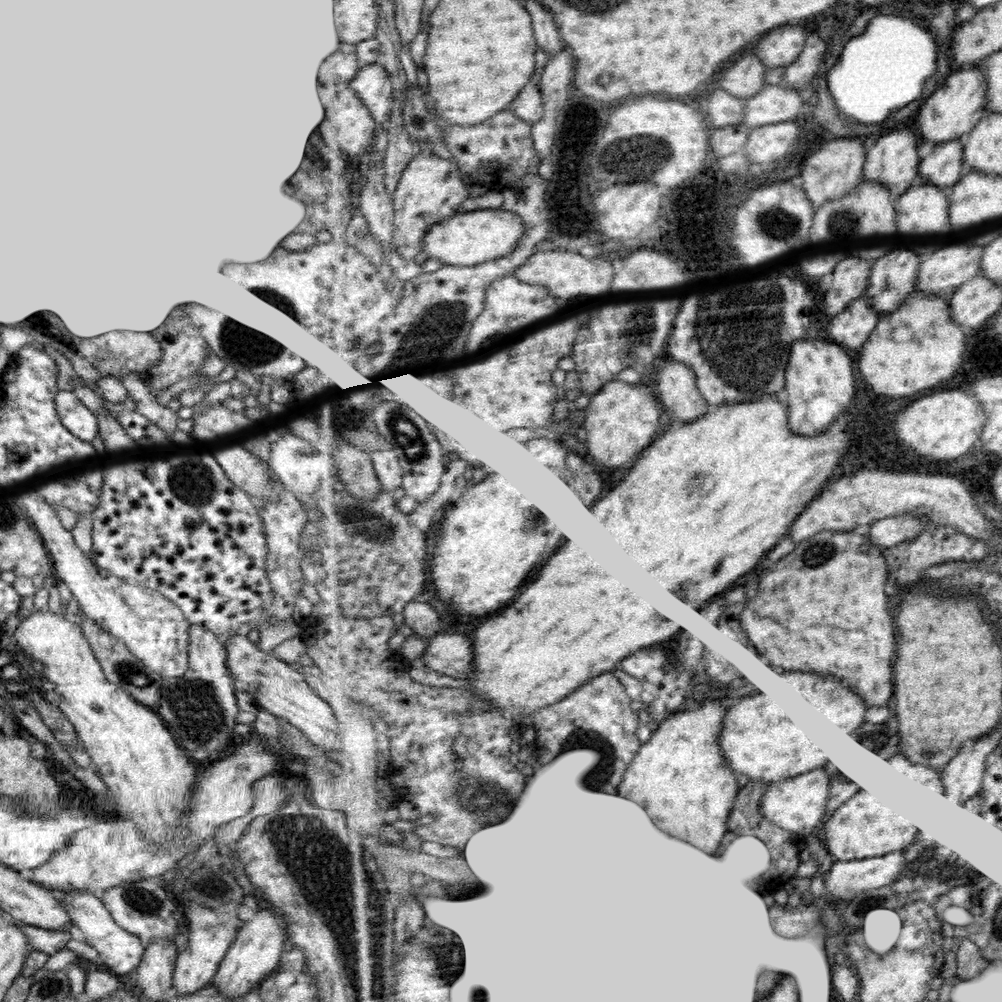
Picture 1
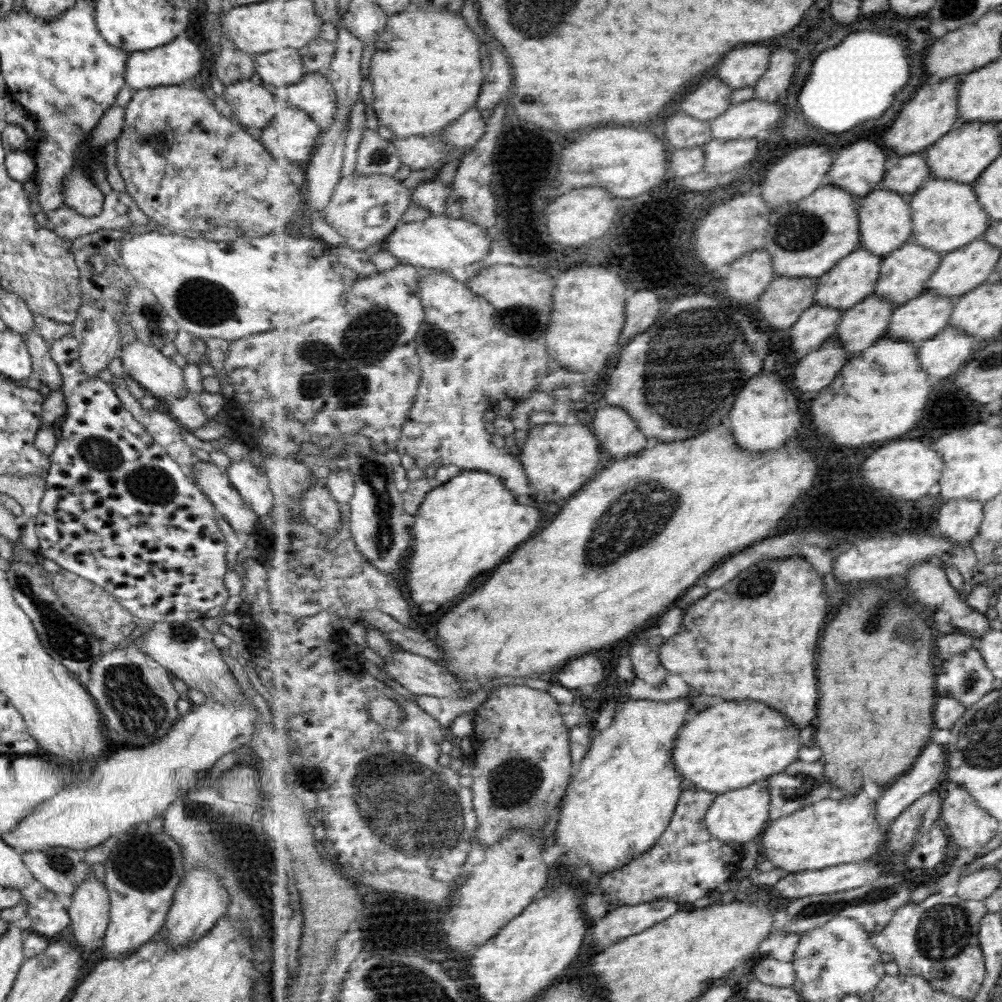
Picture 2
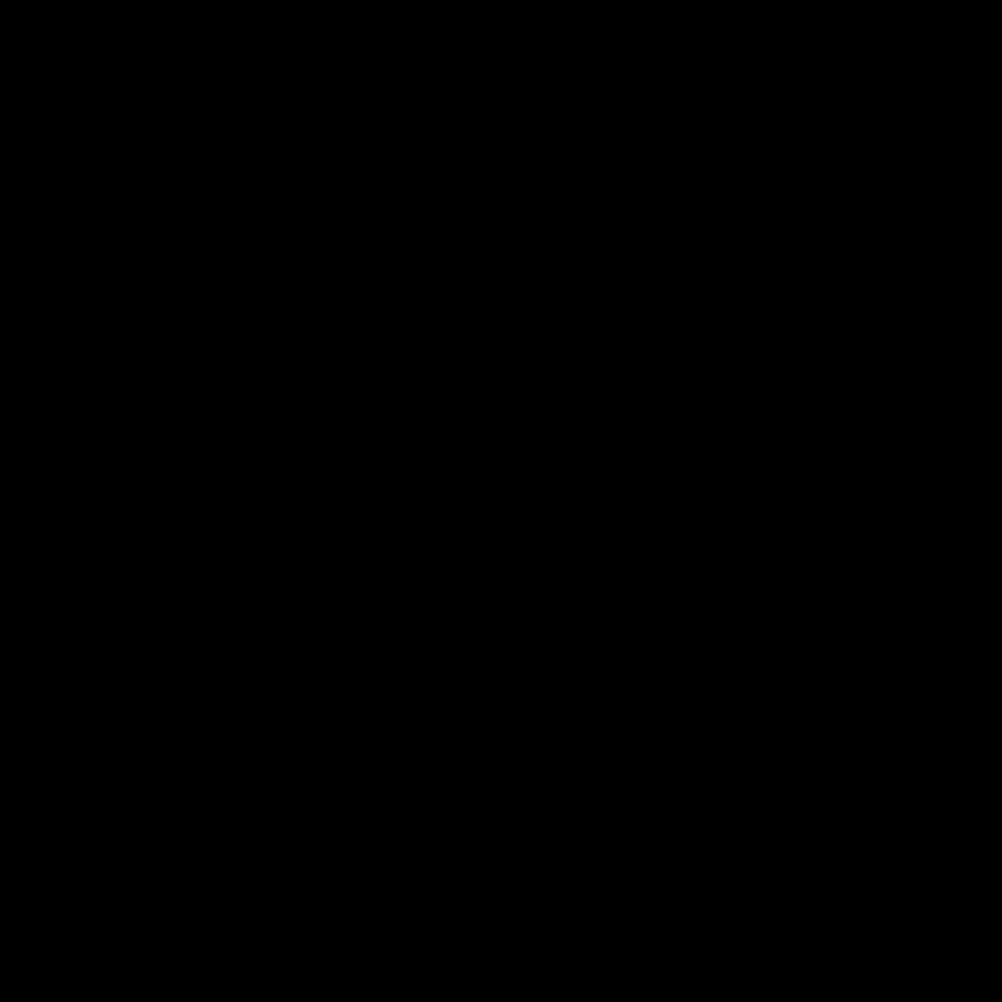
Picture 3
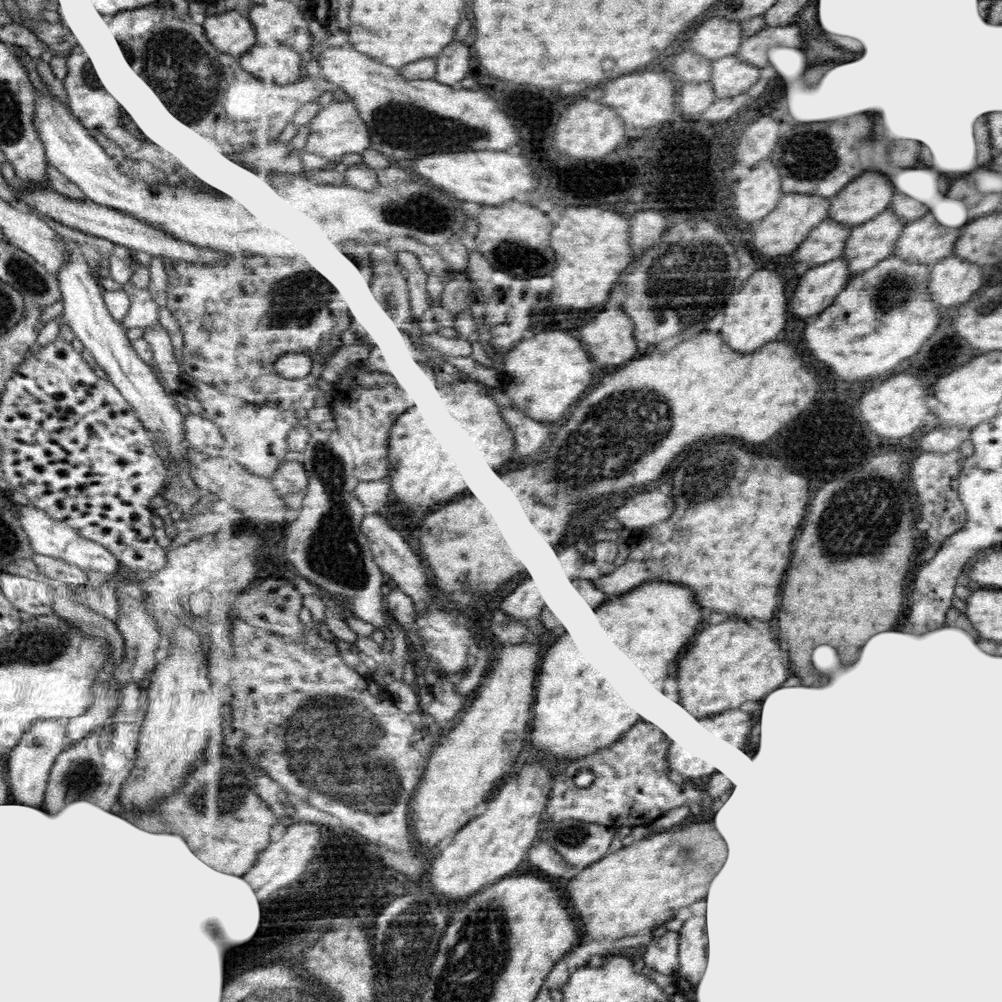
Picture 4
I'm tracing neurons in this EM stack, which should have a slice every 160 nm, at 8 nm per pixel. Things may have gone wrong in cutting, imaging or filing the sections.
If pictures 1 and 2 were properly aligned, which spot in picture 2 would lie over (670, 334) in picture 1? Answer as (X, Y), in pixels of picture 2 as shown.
(610, 390)

